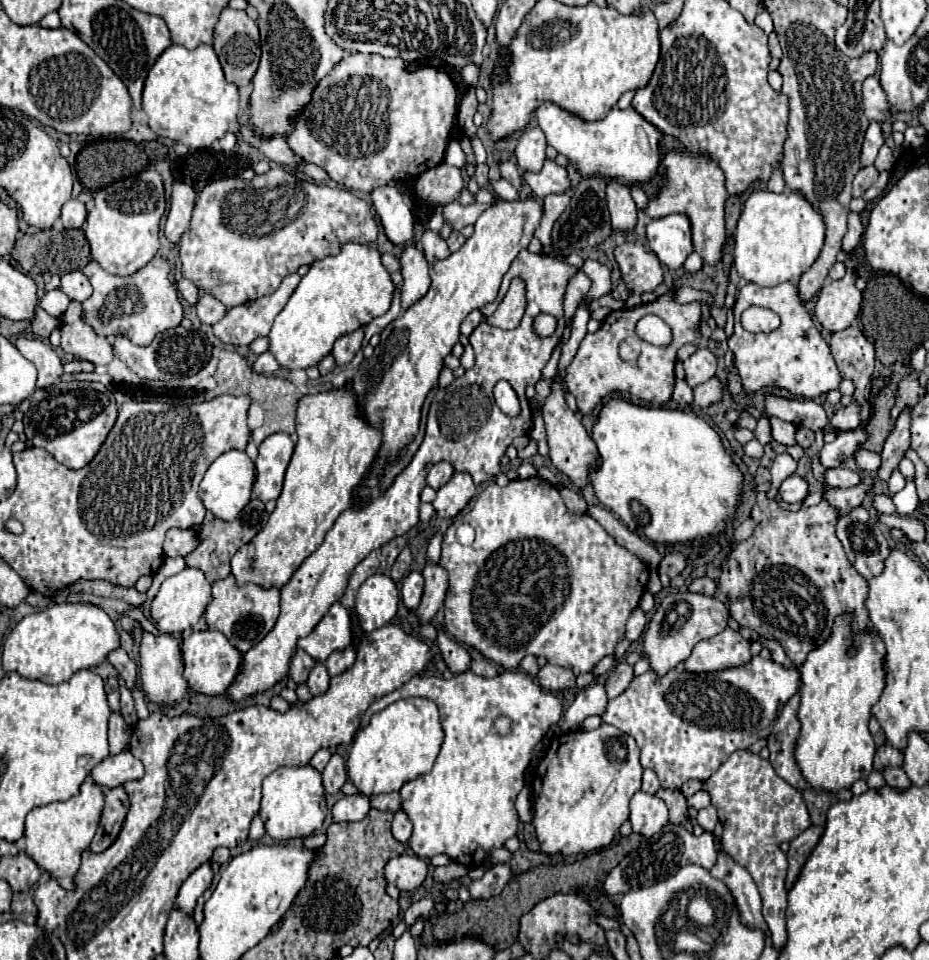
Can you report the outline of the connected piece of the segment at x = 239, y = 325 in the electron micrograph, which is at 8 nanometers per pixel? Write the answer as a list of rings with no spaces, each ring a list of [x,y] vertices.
[[[285,278],[277,292],[269,298],[249,306],[233,306],[215,324],[215,336],[227,336],[229,340],[245,340],[251,344],[257,338],[265,338],[271,332],[275,316],[283,310],[289,296],[295,292],[299,278]]]

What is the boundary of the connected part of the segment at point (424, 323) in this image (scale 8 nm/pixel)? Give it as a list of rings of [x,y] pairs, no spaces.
[[[533,196],[519,198],[513,202],[497,200],[495,204],[491,204],[477,218],[473,236],[467,238],[467,242],[455,254],[451,254],[449,258],[431,266],[431,288],[429,288],[429,292],[421,300],[417,300],[413,306],[409,306],[397,320],[393,320],[381,332],[381,342],[375,348],[373,358],[361,362],[351,384],[353,384],[353,390],[357,392],[357,400],[359,400],[359,406],[363,410],[363,416],[369,420],[369,424],[383,428],[383,444],[379,450],[383,464],[387,464],[397,454],[397,450],[407,446],[413,440],[413,436],[417,434],[423,400],[429,394],[429,390],[437,384],[437,376],[443,368],[443,358],[451,352],[451,348],[459,340],[461,320],[471,310],[479,310],[497,298],[501,278],[509,270],[515,256],[521,250],[525,250],[529,246],[529,242],[533,240],[533,232],[537,230],[541,216],[543,216],[543,206]]]

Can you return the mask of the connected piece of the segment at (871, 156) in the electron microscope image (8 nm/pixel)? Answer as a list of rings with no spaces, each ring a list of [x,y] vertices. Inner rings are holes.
[[[871,122],[865,134],[865,142],[863,142],[863,150],[861,150],[861,164],[863,166],[871,166],[877,158],[879,148],[885,144],[885,136],[881,130],[879,122]]]

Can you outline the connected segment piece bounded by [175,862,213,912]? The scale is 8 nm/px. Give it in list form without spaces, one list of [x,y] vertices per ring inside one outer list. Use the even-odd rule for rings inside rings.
[[[205,862],[195,872],[191,872],[191,876],[181,884],[175,906],[181,908],[183,912],[193,912],[197,898],[211,886],[211,880],[213,880],[211,862]]]

